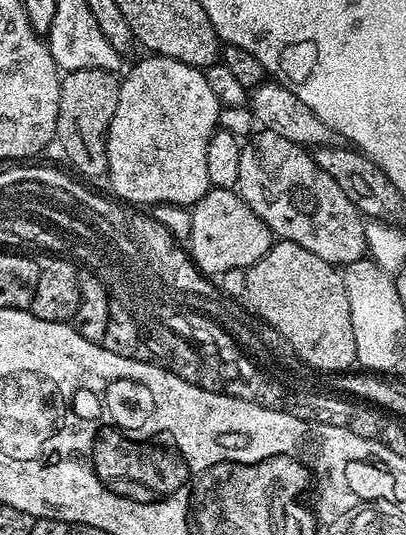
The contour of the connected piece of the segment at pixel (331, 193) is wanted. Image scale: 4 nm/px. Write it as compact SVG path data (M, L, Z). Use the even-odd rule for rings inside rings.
M258 131L258 136L250 144L246 143L241 150L239 170L237 171L236 191L253 213L273 231L274 237L290 240L303 250L311 250L311 254L319 254L323 262L334 266L353 264L366 255L365 224L357 205L353 204L339 190L339 185L331 174L319 170L312 155L301 145L287 142L287 138L279 138L279 134Z

